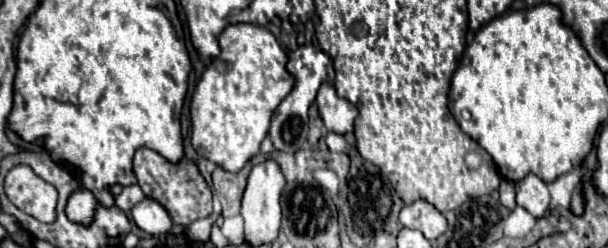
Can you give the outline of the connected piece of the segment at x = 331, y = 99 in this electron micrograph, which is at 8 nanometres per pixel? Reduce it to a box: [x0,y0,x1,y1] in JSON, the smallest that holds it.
[316,84,358,134]

